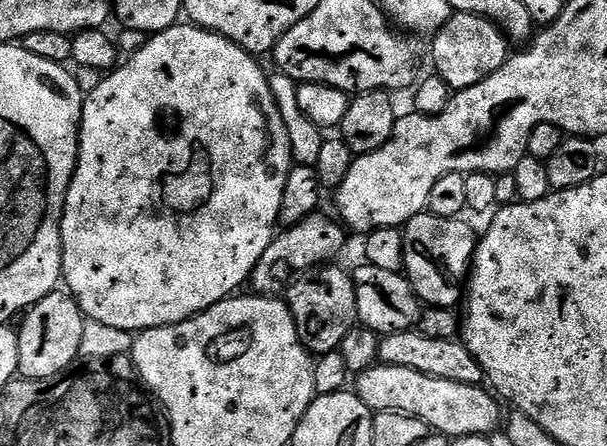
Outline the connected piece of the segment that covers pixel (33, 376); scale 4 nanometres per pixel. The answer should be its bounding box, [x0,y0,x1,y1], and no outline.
[17,291,85,381]

